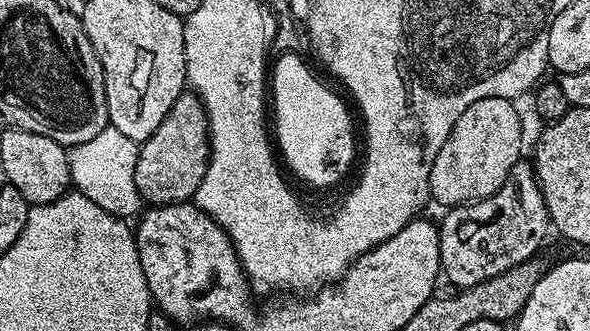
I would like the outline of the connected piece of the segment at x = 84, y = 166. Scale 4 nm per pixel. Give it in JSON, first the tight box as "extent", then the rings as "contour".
{"extent":[70,125,141,221],"contour":[[[108,125],[93,141],[85,141],[81,145],[70,148],[71,182],[74,190],[81,192],[93,205],[101,205],[105,213],[118,215],[120,219],[127,221],[138,216],[141,211],[141,200],[135,170],[137,169],[137,157],[139,156],[139,144],[134,143],[125,133],[117,133],[117,129]]]}

